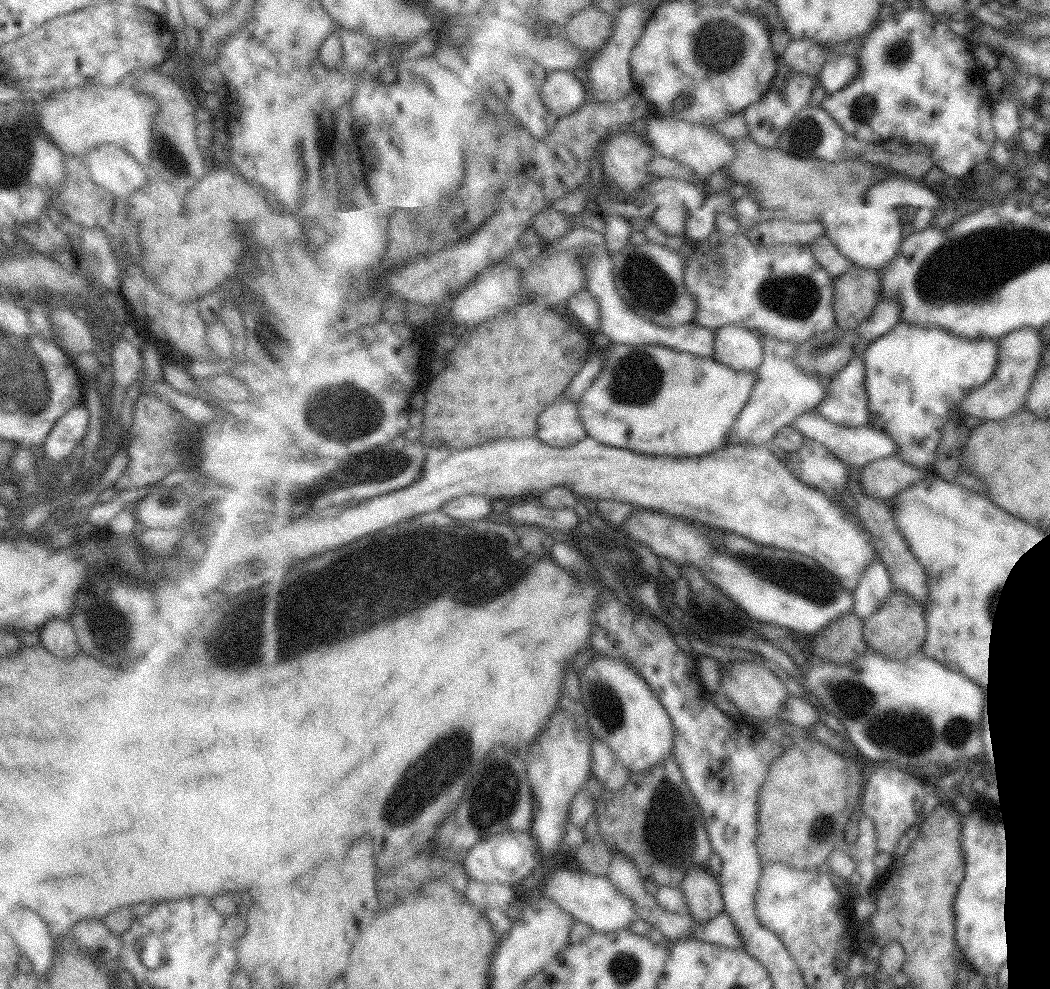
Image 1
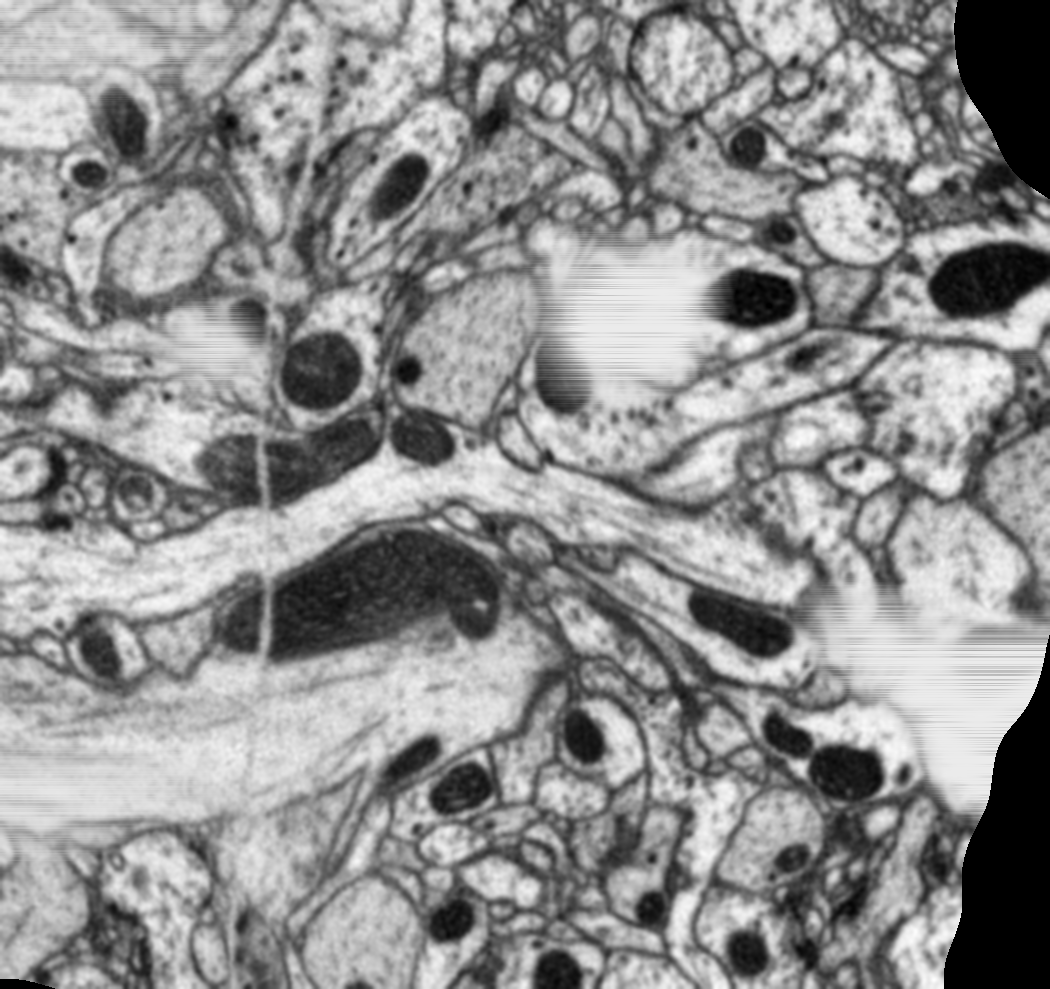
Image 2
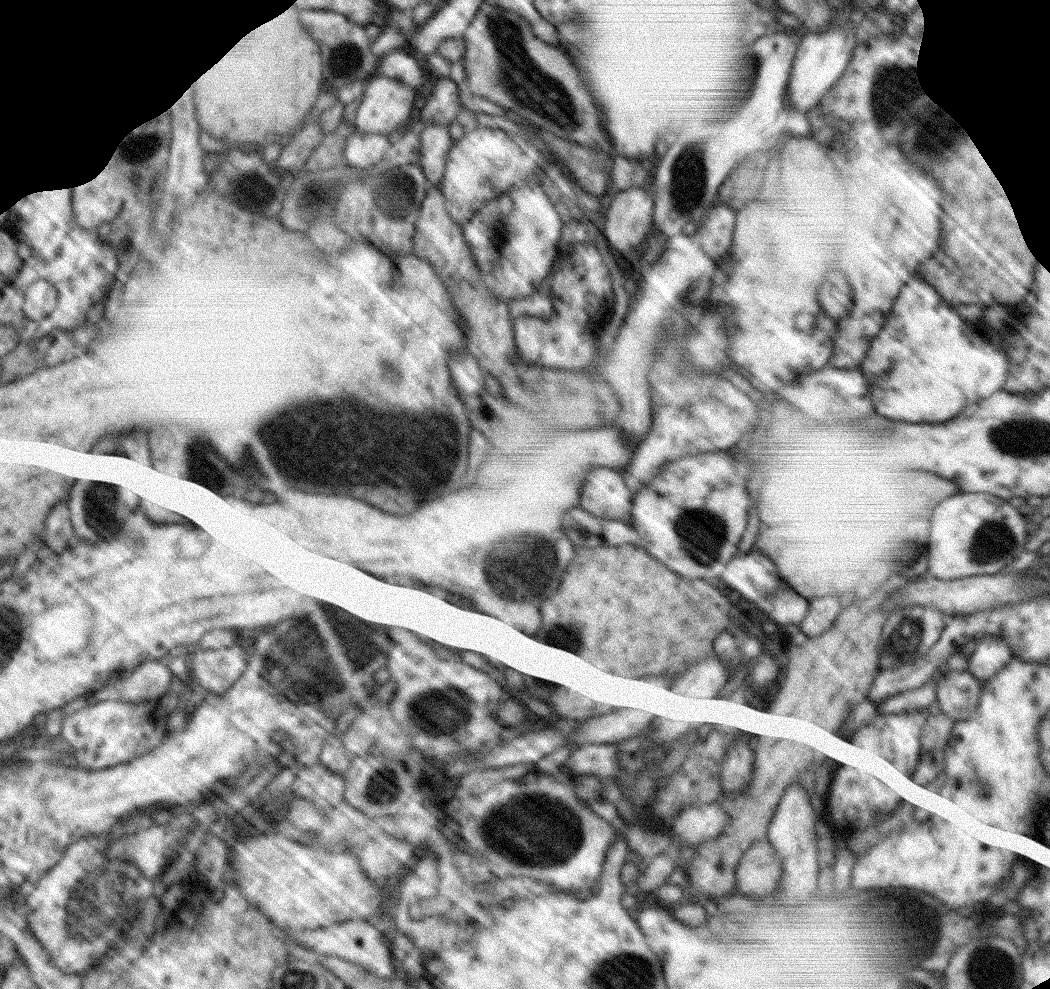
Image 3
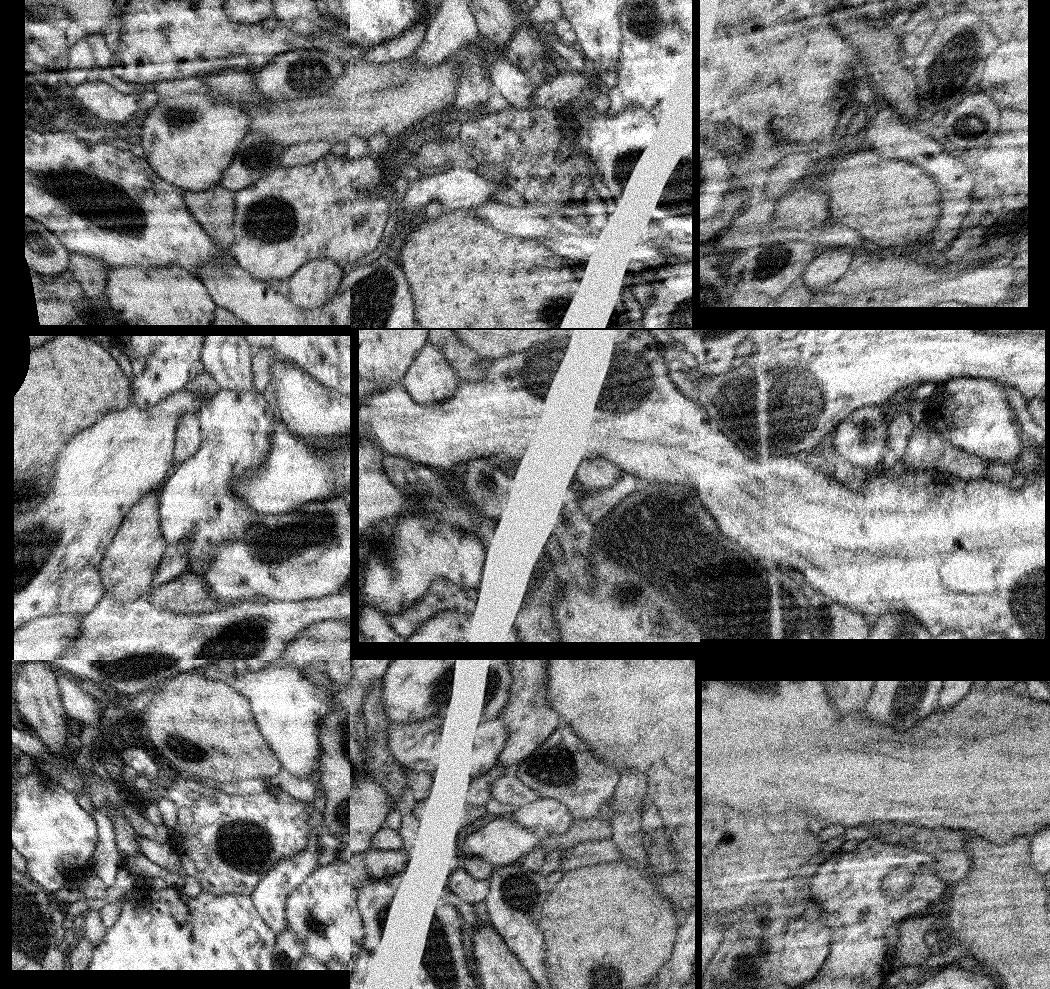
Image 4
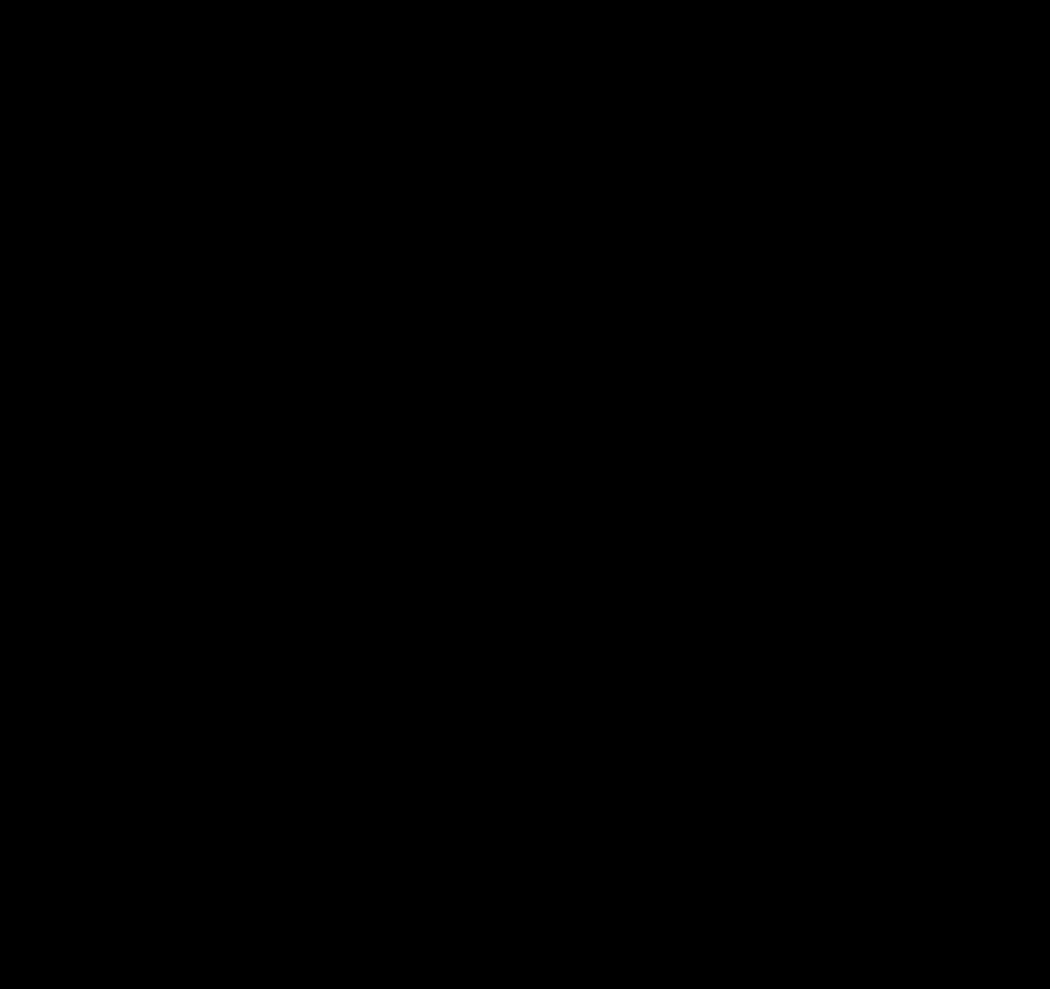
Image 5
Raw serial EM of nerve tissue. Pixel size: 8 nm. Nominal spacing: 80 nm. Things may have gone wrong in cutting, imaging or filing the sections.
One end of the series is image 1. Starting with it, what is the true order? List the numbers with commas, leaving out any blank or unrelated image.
1, 2, 4, 3

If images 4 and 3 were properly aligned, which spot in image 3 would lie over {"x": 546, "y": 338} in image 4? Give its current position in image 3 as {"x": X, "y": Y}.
{"x": 558, "y": 584}

